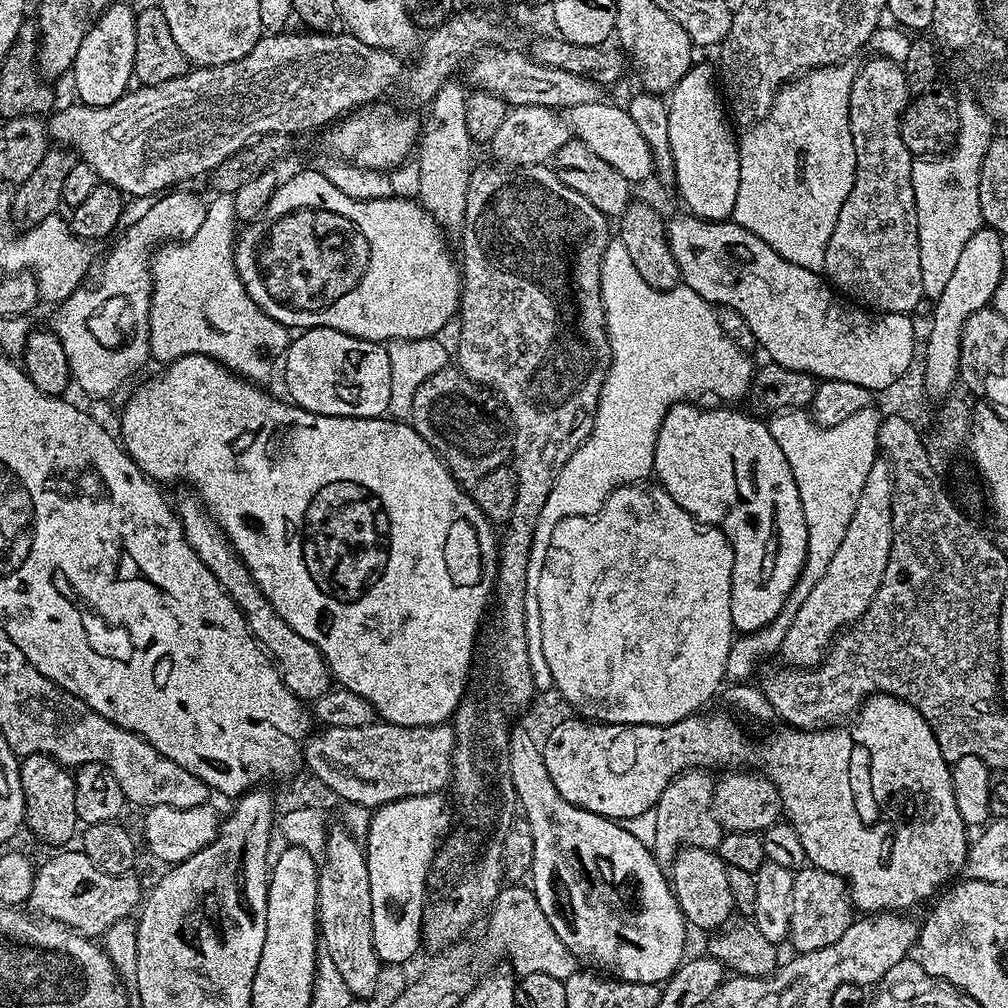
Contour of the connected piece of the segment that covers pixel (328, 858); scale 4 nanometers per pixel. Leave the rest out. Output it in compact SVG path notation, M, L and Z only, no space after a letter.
M339 827L327 829L326 843L323 845L324 865L320 868L320 881L314 884L318 932L322 937L323 951L334 958L334 966L338 974L342 974L342 982L346 982L353 997L368 998L380 980L382 969L372 937L368 858L361 845L359 848L352 841L353 833L347 827Z

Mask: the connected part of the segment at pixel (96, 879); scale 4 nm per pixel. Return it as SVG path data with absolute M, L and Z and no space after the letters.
M68 850L57 851L60 852L57 856L50 857L44 865L36 868L27 903L32 904L31 911L37 917L57 920L84 936L100 938L110 926L131 917L141 907L142 891L135 875L106 874L106 870L98 870L98 866L86 858L83 850L64 851Z

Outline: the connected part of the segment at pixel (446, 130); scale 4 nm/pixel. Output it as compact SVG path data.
M447 79L437 90L435 98L430 103L432 109L430 124L429 126L427 124L418 141L418 155L414 160L419 175L418 202L445 230L451 228L460 230L464 227L466 194L474 167L472 161L474 141L468 134L466 126L467 91L457 82L455 79Z

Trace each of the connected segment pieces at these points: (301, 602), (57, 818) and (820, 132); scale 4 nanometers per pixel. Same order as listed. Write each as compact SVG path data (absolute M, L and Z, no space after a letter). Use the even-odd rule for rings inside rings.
M186 354L186 355L185 355L185 356L183 356L183 357L182 357L182 358L178 358L178 359L177 359L177 360L174 360L174 361L171 361L171 363L169 363L169 364L168 364L168 365L167 365L167 367L165 367L165 368L168 368L168 369L166 369L166 370L165 370L165 372L160 372L160 373L158 373L158 374L157 374L157 376L156 376L156 377L154 377L154 378L153 378L153 380L148 380L148 381L146 381L146 382L145 382L145 384L144 384L144 385L142 385L142 386L141 386L141 388L140 388L140 389L138 389L138 390L137 390L137 392L136 392L136 393L134 393L134 394L133 394L133 396L132 396L132 397L130 397L130 398L129 398L129 400L128 400L128 405L126 405L126 406L125 406L125 408L124 408L124 417L122 417L122 418L121 418L121 420L120 420L120 432L121 432L121 433L120 433L120 432L119 432L119 435L120 435L120 436L121 436L121 437L122 437L122 447L123 447L123 449L124 449L124 451L125 451L125 452L127 452L127 453L128 453L128 455L129 455L129 456L131 456L131 457L132 457L132 460L133 460L133 461L134 461L134 462L135 462L135 463L136 463L136 464L137 464L137 466L138 466L138 467L139 467L139 468L141 468L141 469L142 469L142 471L144 471L144 474L145 474L145 476L147 476L147 477L148 477L148 479L149 479L149 480L151 480L151 481L153 481L153 482L161 482L161 481L160 481L160 480L185 480L185 482L186 482L186 483L188 483L188 484L189 484L189 486L190 486L190 487L192 487L192 488L193 488L193 490L194 490L194 491L196 491L196 492L197 492L197 493L196 493L196 492L193 492L193 493L195 493L195 495L196 495L196 496L197 496L197 497L198 497L198 499L199 499L199 501L200 501L200 503L201 503L201 504L203 504L203 505L204 505L204 507L205 507L205 508L207 508L207 509L208 509L208 515L209 515L209 516L211 516L211 517L213 517L213 518L214 518L214 519L215 519L215 521L216 521L216 523L217 523L217 524L219 524L219 526L220 526L220 529L222 529L222 530L223 530L223 532L224 532L224 534L225 534L225 536L227 536L227 537L228 537L228 540L229 540L229 541L230 541L230 543L231 543L231 544L232 544L232 548L233 548L233 549L234 549L234 550L235 550L235 552L237 552L237 553L238 553L238 554L239 554L239 555L240 555L240 560L241 560L241 561L242 561L242 562L243 562L243 563L244 563L244 565L245 565L245 566L247 566L247 567L248 567L248 573L250 573L250 575L252 575L252 577L253 577L253 578L254 578L254 582L255 582L255 583L256 583L256 584L257 584L257 586L259 586L259 587L260 587L260 589L261 589L261 590L262 590L262 594L263 594L263 595L264 595L264 597L265 597L265 598L267 598L267 599L268 599L268 600L269 600L269 602L271 602L271 604L272 604L272 605L273 605L273 606L274 606L274 610L275 610L275 611L276 611L276 613L278 613L278 615L280 615L280 617L282 617L282 619L283 619L283 620L284 620L284 621L285 621L285 622L287 622L287 623L288 623L288 625L289 625L289 626L290 626L290 627L291 627L291 628L293 628L293 630L294 630L294 631L296 631L296 632L297 632L297 633L298 633L298 634L302 634L302 638L306 638L306 642L310 642L310 643L311 643L311 644L313 644L313 645L314 645L314 646L318 646L318 650L319 650L319 651L320 651L320 652L321 652L321 653L322 653L322 655L323 655L323 656L324 656L324 661L325 661L325 662L327 662L327 664L328 664L328 669L329 669L329 670L330 670L330 671L331 671L331 672L332 672L332 679L333 679L333 681L335 681L335 683L336 683L336 684L337 684L337 685L339 685L339 687L340 687L340 688L341 688L341 689L348 689L348 690L350 690L350 691L352 691L352 692L353 692L353 693L354 693L354 694L358 694L358 695L360 695L360 696L361 696L361 697L362 697L362 698L364 698L364 699L366 699L366 700L368 700L368 701L369 701L369 703L371 703L371 704L372 704L372 705L373 705L373 707L374 707L374 708L375 708L375 715L376 715L376 716L377 716L377 717L379 717L379 719L380 719L380 720L381 720L381 721L383 721L383 723L385 723L385 724L397 724L397 725L398 725L398 726L426 726L426 727L427 727L427 728L429 728L429 727L430 727L430 726L434 726L434 725L435 725L435 724L443 724L443 723L445 723L445 722L448 722L448 721L451 721L451 719L452 719L452 716L453 716L453 715L454 715L454 713L456 713L456 708L457 708L457 707L458 707L458 706L459 706L459 704L460 704L460 702L461 702L461 700L463 700L463 699L464 699L464 697L465 697L465 695L466 695L466 689L464 689L464 687L466 687L466 686L467 686L467 684L468 684L468 667L470 667L470 666L471 666L471 664L472 664L472 647L474 647L474 646L475 646L475 644L476 644L476 631L478 631L478 630L479 630L479 628L480 628L480 619L482 619L482 618L483 618L483 616L484 616L484 611L486 611L486 610L487 610L487 608L488 608L488 604L489 604L489 608L490 608L490 601L491 601L491 600L492 600L492 599L493 599L493 596L494 596L494 585L495 585L495 582L496 582L496 557L497 557L497 555L498 555L498 532L497 532L497 529L496 529L496 528L495 528L495 527L494 527L494 525L493 525L493 523L492 523L492 521L490 521L490 520L487 520L487 518L485 518L485 516L484 516L484 515L483 515L483 514L482 514L482 510L478 510L478 506L477 506L477 505L476 505L476 503L474 503L474 502L473 502L473 501L472 501L472 497L471 497L471 495L469 495L469 493L468 493L468 492L467 492L467 491L465 491L465 489L464 489L464 488L463 488L463 487L462 487L462 486L461 486L461 484L460 484L460 483L458 483L458 481L457 481L457 480L455 480L455 479L454 479L454 477L453 477L453 476L452 476L452 475L451 475L451 474L449 474L449 473L448 473L448 468L447 468L447 466L445 466L445 465L444 465L444 463L442 463L442 462L441 462L441 460L440 460L440 456L439 456L439 455L438 455L438 453L437 453L437 452L436 452L436 451L434 451L434 449L433 449L433 448L432 448L432 447L431 447L431 446L429 446L429 444L427 444L427 442L425 442L425 440L424 440L424 439L423 439L423 438L422 438L422 437L420 437L420 436L419 436L419 435L418 435L418 433L416 433L416 431L414 431L414 430L413 430L413 428L412 428L412 425L411 425L411 423L408 423L408 422L401 422L401 421L399 421L399 420L397 420L397 419L395 419L395 418L381 418L381 417L379 417L379 416L375 416L375 417L374 417L374 418L354 418L354 417L353 417L353 416L319 416L319 415L318 415L318 414L314 414L314 413L313 413L313 412L308 412L308 411L307 411L307 410L305 410L305 408L300 408L300 407L299 407L299 406L297 406L297 404L293 404L293 403L291 403L291 402L289 402L289 401L288 401L288 400L287 400L287 399L284 399L284 398L281 398L281 400L275 400L275 398L274 398L274 397L272 397L272 396L271 396L271 394L270 394L270 393L268 393L268 392L263 392L263 390L262 390L262 389L260 389L260 388L263 388L263 387L261 387L261 385L260 385L260 384L259 384L259 383L256 383L256 382L253 382L253 381L251 381L251 380L249 380L249 379L247 379L247 378L241 378L241 377L239 377L239 376L237 376L237 375L236 375L236 373L235 373L235 372L233 372L233 371L232 371L232 369L231 369L231 368L228 368L228 367L227 367L227 366L226 366L226 365L225 365L225 364L219 364L219 362L217 362L217 361L216 361L216 360L215 360L215 359L214 359L214 358L210 358L210 357L209 357L209 356L203 356L203 355L202 355L202 354Z
M30 754L20 760L20 777L24 791L24 822L27 831L32 831L44 844L64 846L78 832L76 819L76 777L65 765L59 764L46 754Z
M843 62L813 68L812 71L805 71L803 75L788 81L774 95L769 112L751 125L745 131L748 133L741 135L738 140L740 181L738 202L734 202L731 219L762 238L782 258L817 273L824 267L826 246L830 242L830 234L834 234L842 202L846 202L846 194L850 194L854 186L856 155L852 145L852 131L848 125L848 103L857 69L850 65L852 64Z

